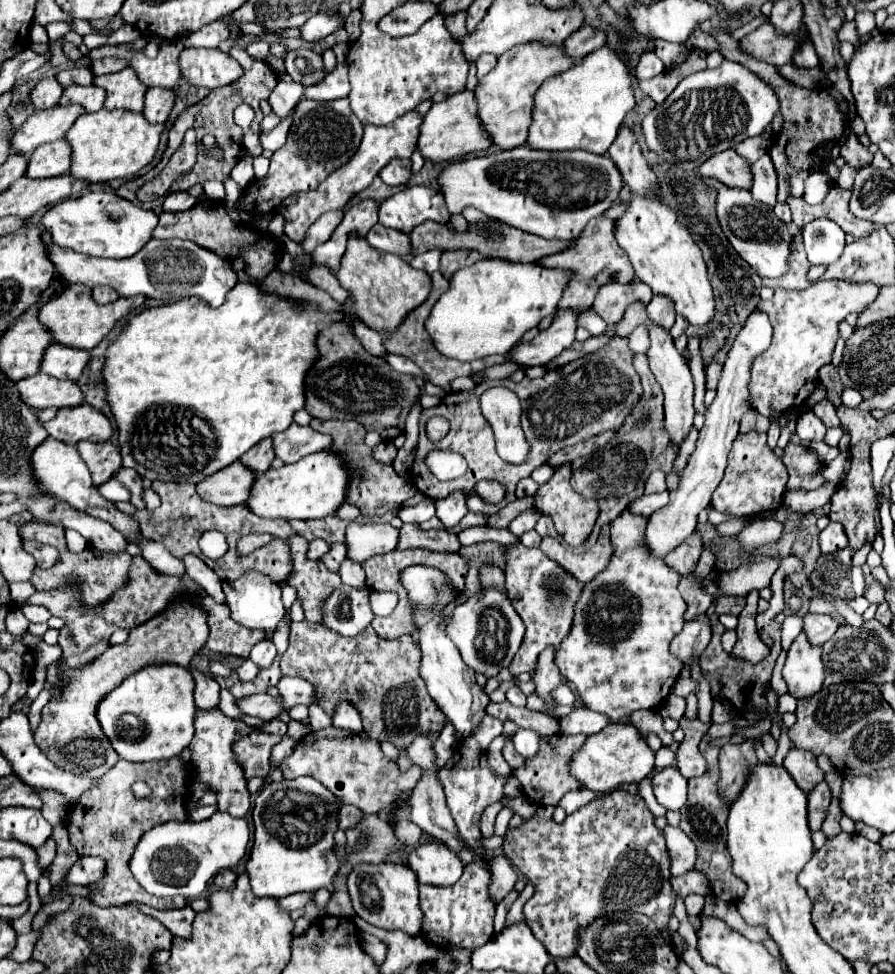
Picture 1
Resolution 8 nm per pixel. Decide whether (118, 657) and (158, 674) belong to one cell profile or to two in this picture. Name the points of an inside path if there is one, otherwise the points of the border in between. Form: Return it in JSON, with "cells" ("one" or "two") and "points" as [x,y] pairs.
{"cells":"two","points":[[97,708],[108,693],[111,693],[118,685],[121,685],[130,675],[145,670],[147,666],[173,663],[189,669]]}

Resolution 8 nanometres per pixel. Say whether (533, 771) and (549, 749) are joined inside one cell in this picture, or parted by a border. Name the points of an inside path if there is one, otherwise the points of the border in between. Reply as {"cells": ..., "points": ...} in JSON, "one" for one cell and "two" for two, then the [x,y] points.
{"cells":"one","points":[[530,770]]}

